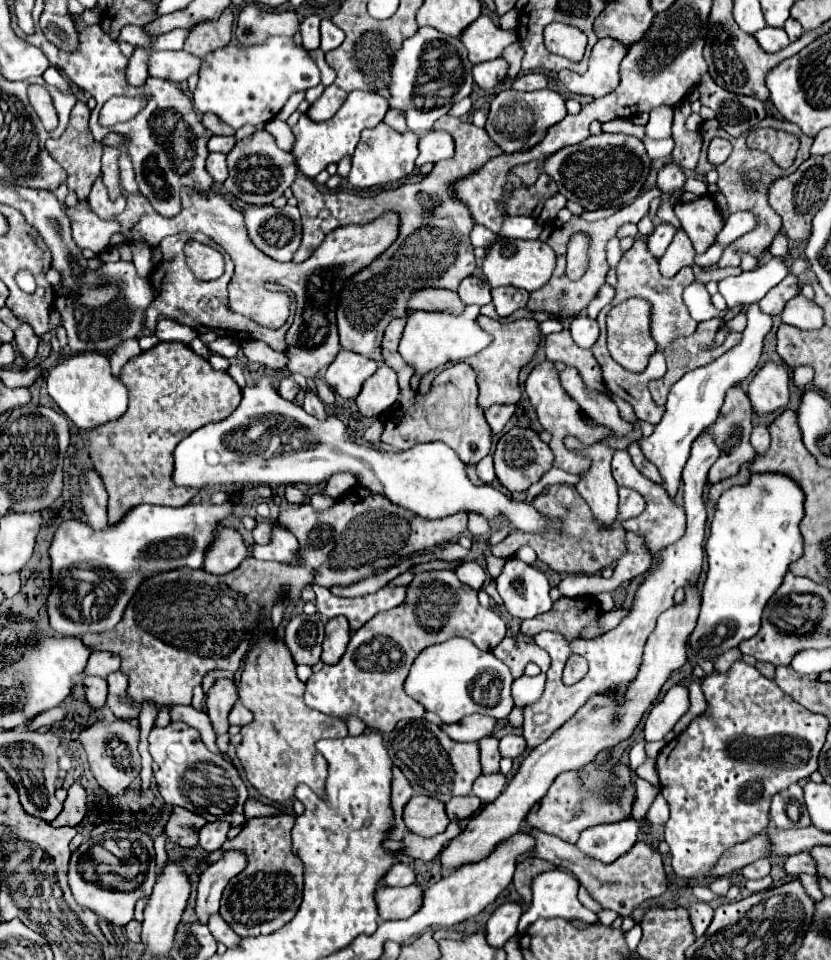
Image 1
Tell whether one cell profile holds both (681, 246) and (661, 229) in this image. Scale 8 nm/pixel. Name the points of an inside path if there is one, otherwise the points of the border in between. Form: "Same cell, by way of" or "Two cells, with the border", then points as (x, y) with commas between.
Two cells, with the border (659, 259), (666, 253), (677, 231)

